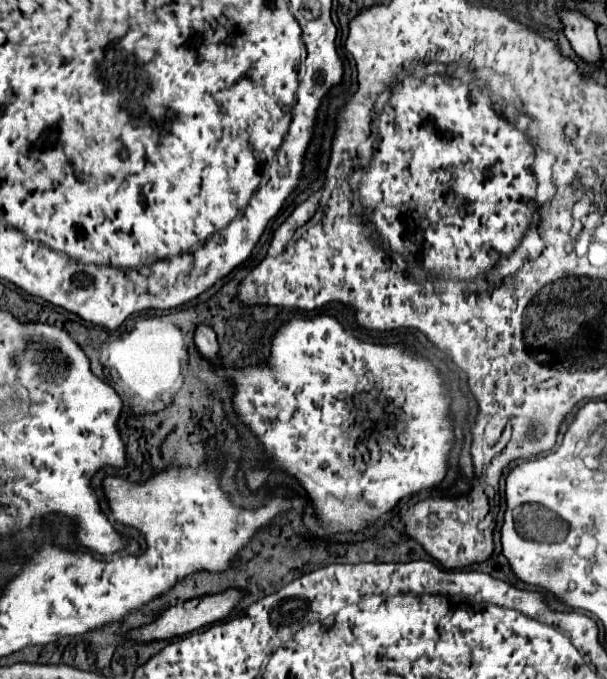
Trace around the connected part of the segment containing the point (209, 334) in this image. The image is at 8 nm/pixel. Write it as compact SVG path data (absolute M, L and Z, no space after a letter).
M197 324L195 328L195 334L193 334L193 340L195 340L195 346L199 348L199 352L209 358L211 362L217 362L217 352L219 352L219 346L217 346L217 338L215 338L215 332L211 326L207 324Z

